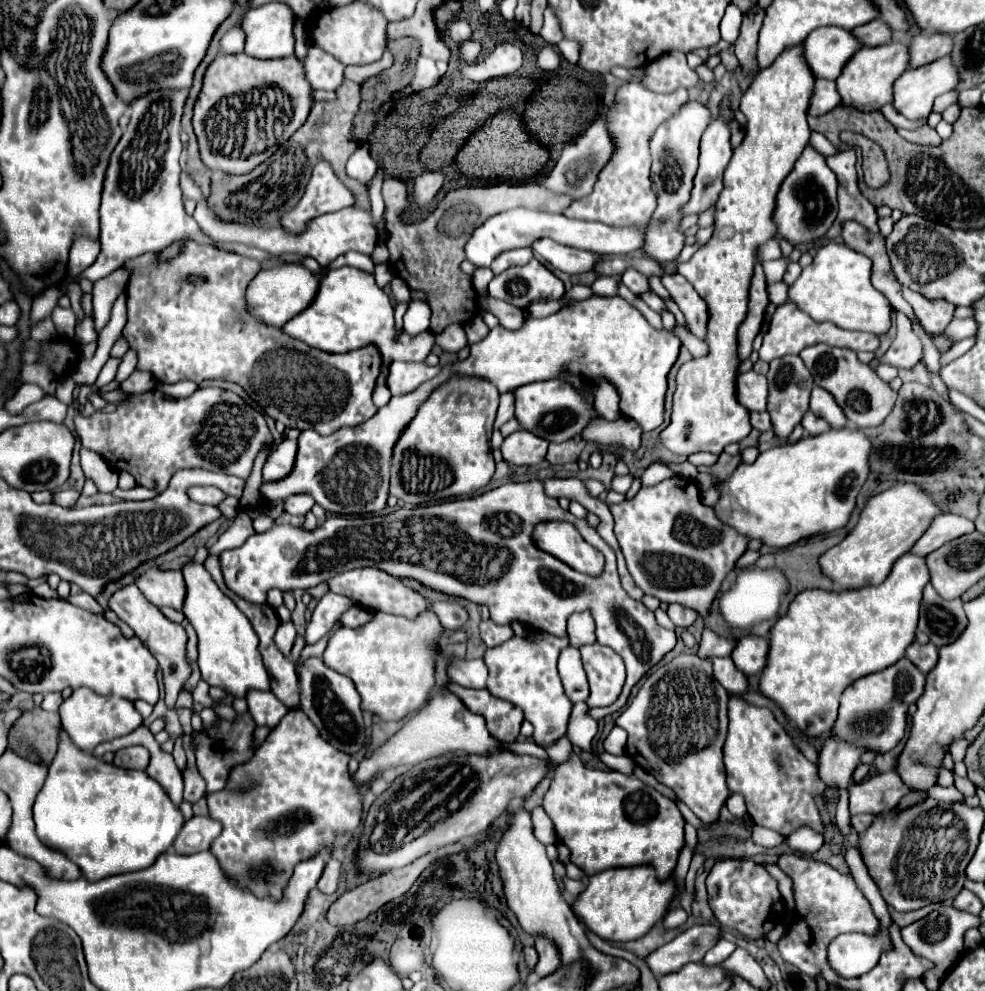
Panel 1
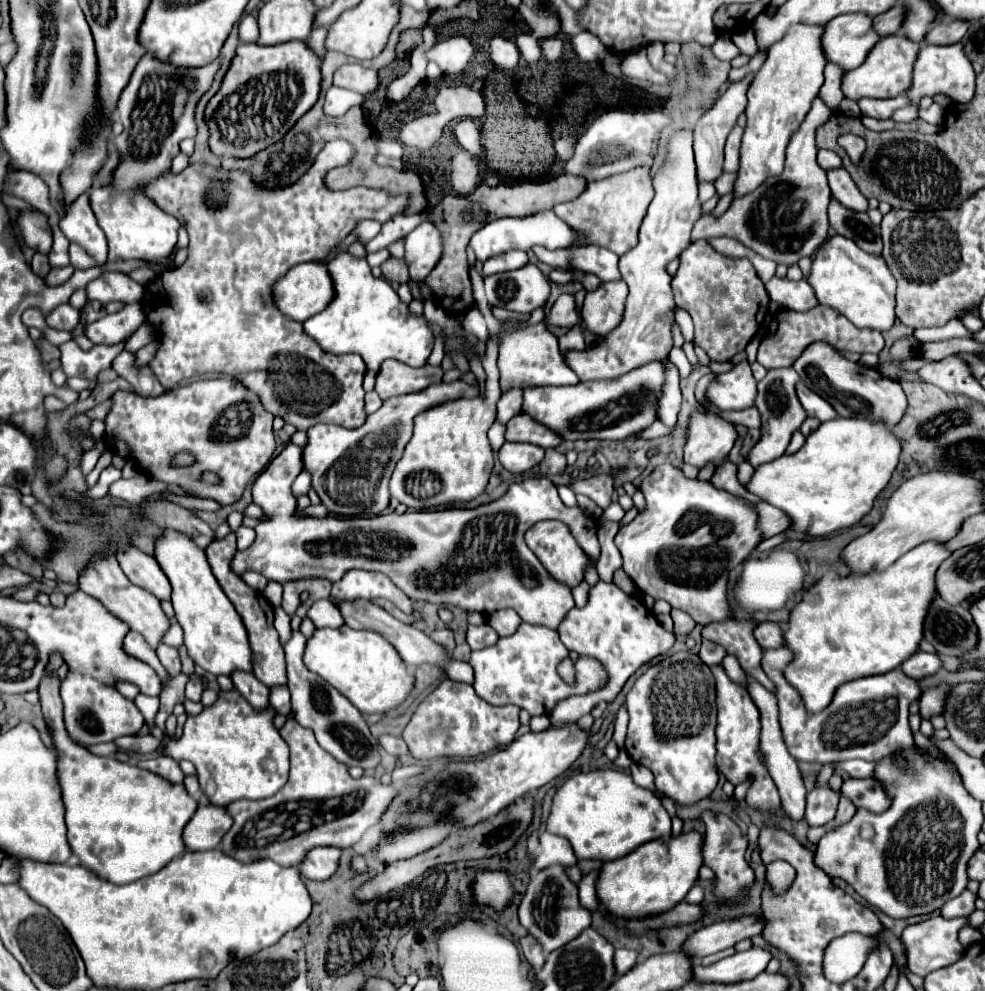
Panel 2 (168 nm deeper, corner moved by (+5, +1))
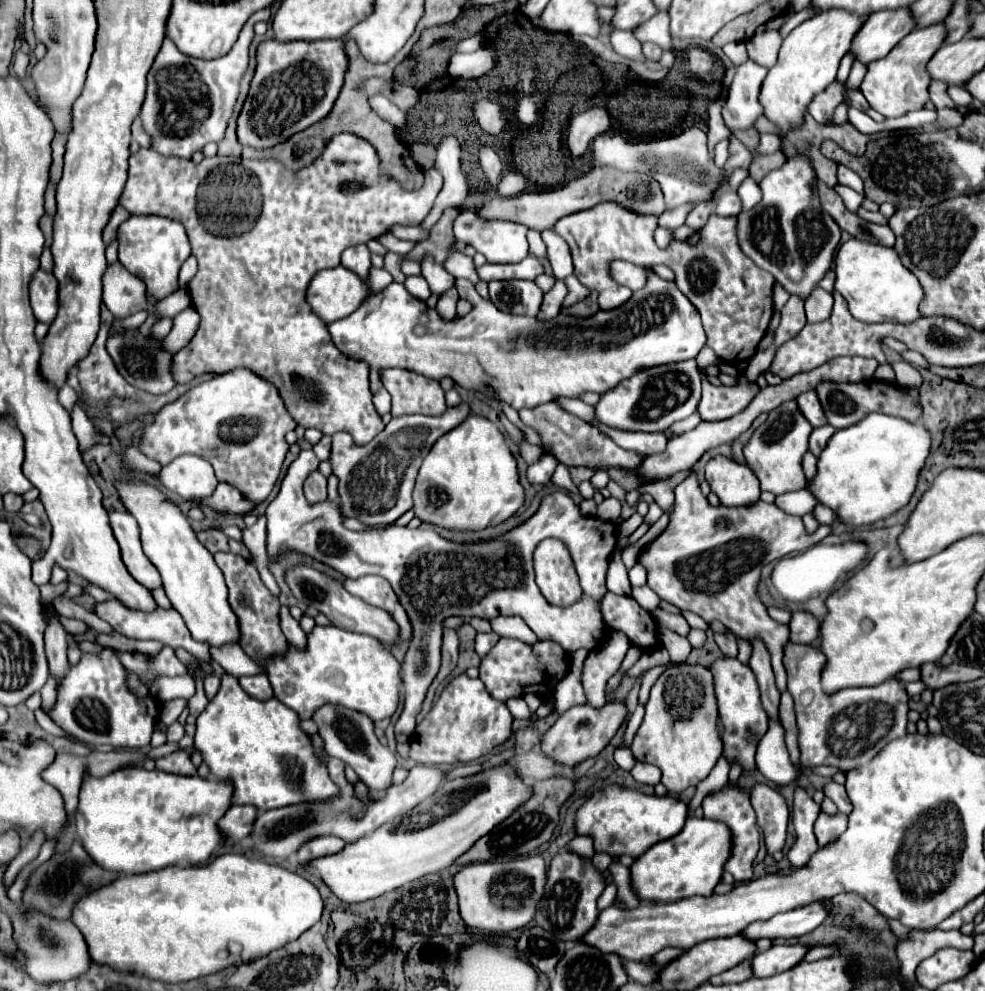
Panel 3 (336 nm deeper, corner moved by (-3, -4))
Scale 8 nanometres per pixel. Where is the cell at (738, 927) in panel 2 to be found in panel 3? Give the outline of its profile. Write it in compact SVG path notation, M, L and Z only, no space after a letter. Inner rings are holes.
M811 903L787 913L779 913L775 917L771 917L769 921L759 921L759 923L751 923L743 935L747 939L761 939L761 937L769 937L769 939L777 939L777 937L801 937L805 933L811 933L813 929L817 929L827 917L827 907L823 903Z

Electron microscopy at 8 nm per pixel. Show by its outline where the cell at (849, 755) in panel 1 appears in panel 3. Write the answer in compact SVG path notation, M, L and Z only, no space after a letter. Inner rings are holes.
M821 813L815 821L815 837L819 847L833 843L847 829L847 815L825 815Z

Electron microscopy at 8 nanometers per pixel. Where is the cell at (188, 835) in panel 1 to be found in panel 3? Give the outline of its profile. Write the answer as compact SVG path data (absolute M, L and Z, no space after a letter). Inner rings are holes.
M233 805L219 821L219 829L223 829L223 835L227 835L229 841L241 841L249 837L255 819L257 819L257 807Z

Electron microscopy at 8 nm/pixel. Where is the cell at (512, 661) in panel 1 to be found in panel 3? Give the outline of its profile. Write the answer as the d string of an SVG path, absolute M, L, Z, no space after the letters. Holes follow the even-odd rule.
M501 637L499 643L491 649L491 653L481 661L479 677L485 683L491 697L499 701L507 701L509 697L521 697L525 693L537 693L541 697L549 697L547 691L553 691L557 681L561 681L569 671L567 653L553 641L539 641L535 645L527 645L523 641ZM519 681L541 681L541 683L521 683Z

